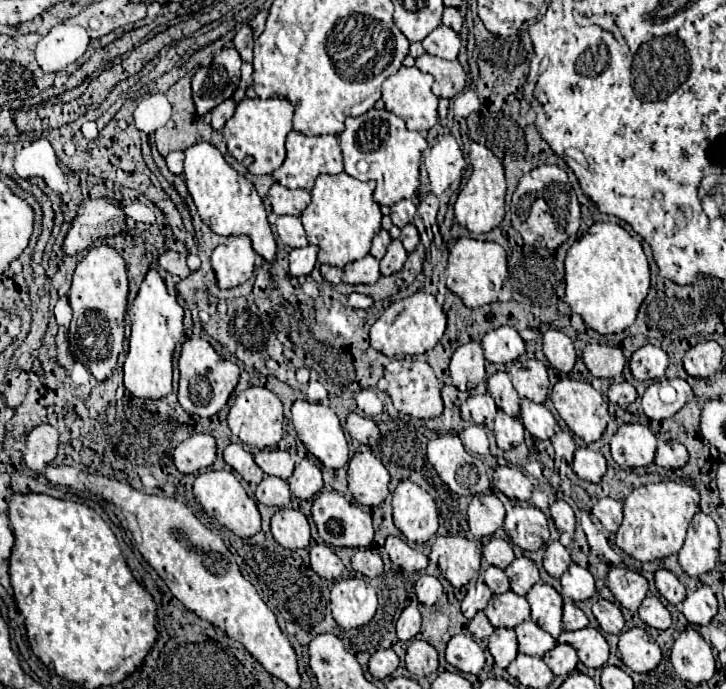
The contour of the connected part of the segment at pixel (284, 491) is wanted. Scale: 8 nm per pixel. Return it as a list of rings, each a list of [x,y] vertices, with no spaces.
[[[265,476],[263,482],[255,490],[255,498],[265,504],[265,506],[275,506],[275,508],[287,508],[289,506],[289,486],[285,480]]]

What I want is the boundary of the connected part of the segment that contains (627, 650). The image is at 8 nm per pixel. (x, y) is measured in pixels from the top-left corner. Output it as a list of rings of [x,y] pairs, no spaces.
[[[631,628],[619,636],[619,654],[633,672],[651,672],[661,662],[659,644],[643,628]]]

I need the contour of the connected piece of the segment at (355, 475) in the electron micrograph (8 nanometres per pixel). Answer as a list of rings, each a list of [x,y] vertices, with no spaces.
[[[357,452],[349,460],[349,492],[363,506],[379,506],[389,496],[389,472],[371,452]]]

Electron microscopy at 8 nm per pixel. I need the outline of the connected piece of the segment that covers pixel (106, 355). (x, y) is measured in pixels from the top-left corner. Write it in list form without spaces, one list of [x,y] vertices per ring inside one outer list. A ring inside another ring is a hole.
[[[99,244],[91,248],[85,260],[77,264],[69,290],[69,304],[73,312],[67,332],[71,352],[99,382],[103,382],[113,374],[125,340],[123,316],[127,306],[127,272],[123,258],[111,246]]]

